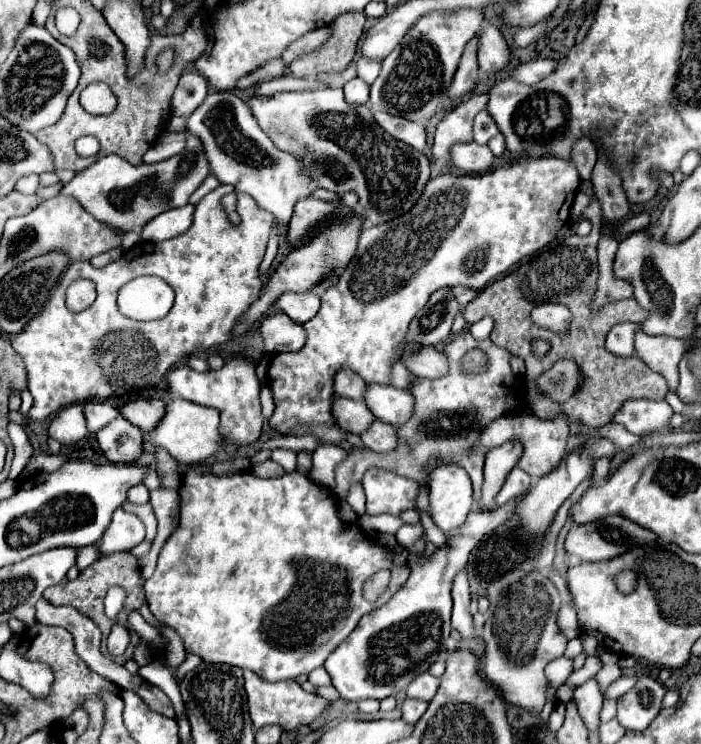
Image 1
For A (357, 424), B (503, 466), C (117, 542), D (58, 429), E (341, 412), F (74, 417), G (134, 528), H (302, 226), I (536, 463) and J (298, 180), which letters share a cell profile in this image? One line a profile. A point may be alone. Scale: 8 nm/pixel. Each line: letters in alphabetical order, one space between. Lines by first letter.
A E
B
C G
D F
H
I
J

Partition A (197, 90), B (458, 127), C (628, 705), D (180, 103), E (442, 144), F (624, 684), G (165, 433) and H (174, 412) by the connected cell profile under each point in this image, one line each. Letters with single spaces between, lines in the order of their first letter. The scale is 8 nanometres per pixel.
A D
B E
C
F
G H

